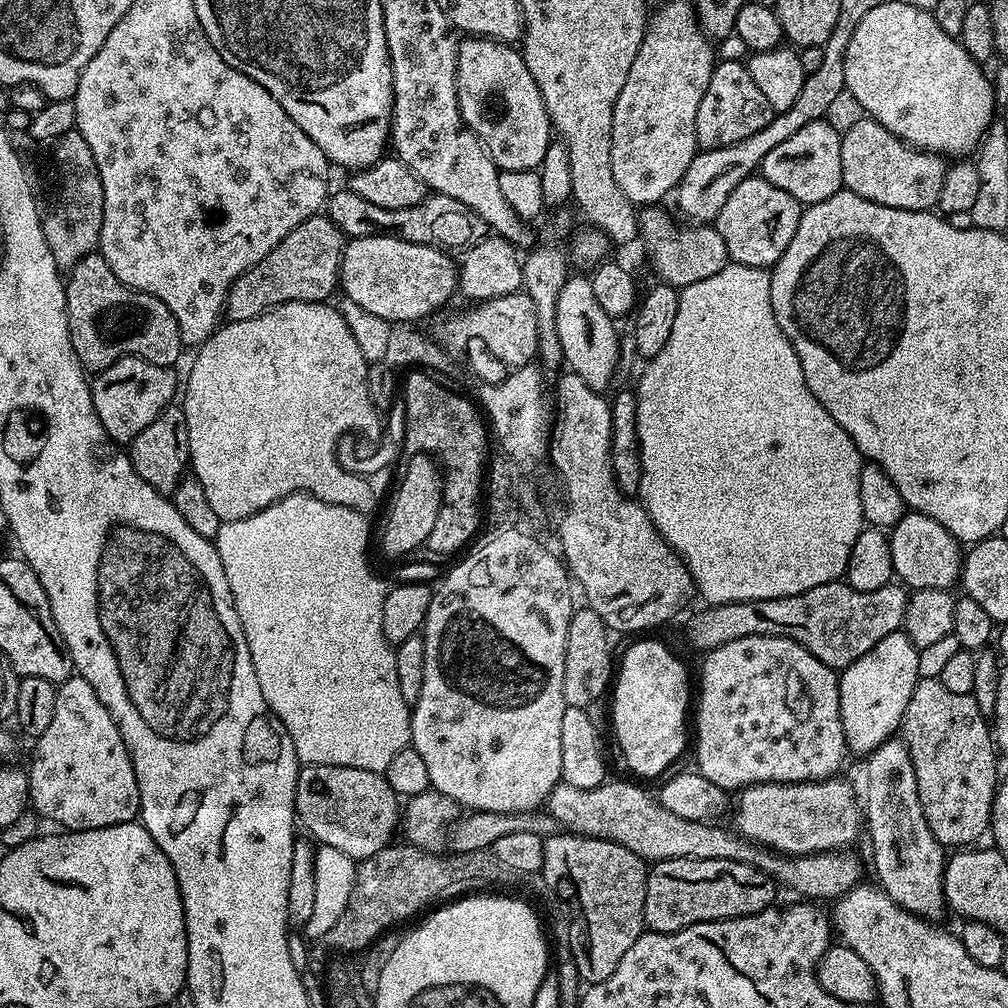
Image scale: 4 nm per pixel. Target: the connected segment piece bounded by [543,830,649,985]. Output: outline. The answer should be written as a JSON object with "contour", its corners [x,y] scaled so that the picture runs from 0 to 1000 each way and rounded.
{"contour":[[[563,823],[540,830],[539,861],[552,861],[552,853],[563,853],[563,865],[567,865],[567,869],[571,869],[571,877],[575,877],[575,886],[571,890],[577,894],[579,901],[583,901],[583,917],[587,917],[587,940],[583,940],[587,948],[575,948],[574,954],[569,957],[569,963],[579,971],[580,977],[592,976],[609,966],[609,961],[613,954],[617,954],[621,942],[625,942],[635,926],[640,924],[639,896],[644,858],[633,847],[621,843],[621,839],[613,835],[598,833],[592,829],[576,829]]]}

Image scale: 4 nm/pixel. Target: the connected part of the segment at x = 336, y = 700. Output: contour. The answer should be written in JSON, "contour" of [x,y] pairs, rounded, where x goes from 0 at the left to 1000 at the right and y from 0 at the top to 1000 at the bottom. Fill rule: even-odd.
{"contour":[[[295,490],[280,494],[275,500],[269,500],[251,512],[221,517],[212,539],[216,554],[220,554],[220,565],[224,565],[224,577],[228,577],[228,589],[238,614],[240,629],[244,629],[244,641],[248,641],[248,653],[252,657],[252,669],[256,669],[256,681],[260,681],[260,692],[264,692],[264,700],[268,700],[280,720],[284,720],[284,728],[288,728],[288,736],[292,736],[295,754],[299,759],[343,760],[380,768],[391,753],[391,748],[408,739],[409,704],[403,692],[399,692],[399,684],[395,682],[393,644],[386,639],[383,629],[379,629],[379,597],[383,579],[369,568],[365,561],[364,515],[366,513],[354,504],[319,498],[313,492]]]}

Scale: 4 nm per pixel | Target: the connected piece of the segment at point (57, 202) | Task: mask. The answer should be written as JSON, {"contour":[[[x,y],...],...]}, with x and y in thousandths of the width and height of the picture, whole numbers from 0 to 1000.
{"contour":[[[74,129],[55,140],[52,159],[56,162],[56,195],[48,210],[43,211],[42,221],[50,252],[62,268],[69,268],[81,256],[92,253],[99,244],[99,229],[103,219],[103,189],[97,165],[85,137]]]}

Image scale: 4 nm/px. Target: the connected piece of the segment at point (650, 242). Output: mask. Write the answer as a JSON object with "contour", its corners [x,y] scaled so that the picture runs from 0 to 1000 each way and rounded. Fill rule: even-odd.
{"contour":[[[643,204],[634,211],[633,234],[636,239],[639,237],[639,246],[647,253],[647,266],[658,281],[674,288],[688,280],[696,280],[696,276],[704,276],[704,272],[712,272],[712,268],[724,261],[720,240],[716,240],[716,232],[712,232],[709,224],[674,226],[667,219],[668,211],[657,207],[655,204]]]}

